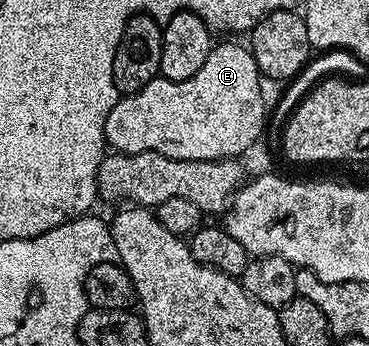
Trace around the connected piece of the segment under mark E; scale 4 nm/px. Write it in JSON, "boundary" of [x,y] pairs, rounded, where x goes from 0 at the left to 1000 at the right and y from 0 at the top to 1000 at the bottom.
{"boundary":[[[618,118],[629,121],[577,130],[569,162],[558,162],[558,185],[547,185],[515,231],[474,237],[425,220],[382,263],[314,292],[309,312],[298,312],[298,335],[287,335],[285,413],[328,445],[428,439],[472,462],[602,462],[661,451],[650,445],[667,442],[702,399],[707,408],[721,376],[715,272],[705,263],[710,217],[680,142],[669,130],[648,133],[640,124],[648,118]]]}

